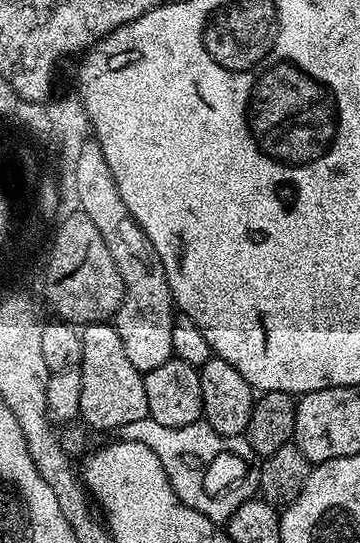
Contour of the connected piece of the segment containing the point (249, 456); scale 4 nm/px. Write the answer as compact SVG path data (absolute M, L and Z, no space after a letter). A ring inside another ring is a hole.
M149 416L139 421L137 430L137 440L159 457L180 500L212 522L226 523L241 504L256 497L261 462L246 437L218 434L203 420L185 428L165 428Z

